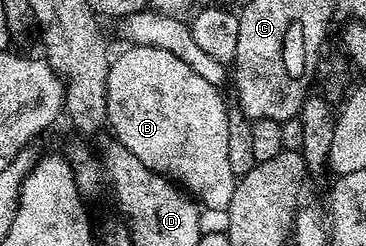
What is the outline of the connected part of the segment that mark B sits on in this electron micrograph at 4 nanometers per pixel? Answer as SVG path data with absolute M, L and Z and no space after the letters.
M133 45L127 46L126 49L127 51L123 55L115 54L113 56L110 64L110 72L108 73L106 122L109 130L114 130L113 138L117 142L122 143L124 149L128 149L128 153L135 155L139 161L144 161L144 165L148 165L148 169L165 175L167 179L189 192L203 208L211 207L212 210L218 211L218 213L225 212L226 207L232 201L236 176L232 173L232 165L228 165L228 103L222 100L220 93L222 91L217 86L209 84L208 81L204 81L195 70L190 69L184 61L180 61L179 57L168 52L167 49Z

